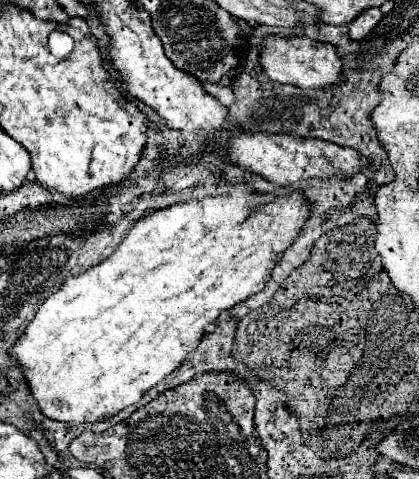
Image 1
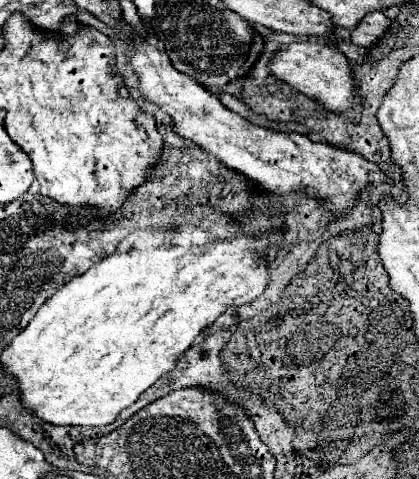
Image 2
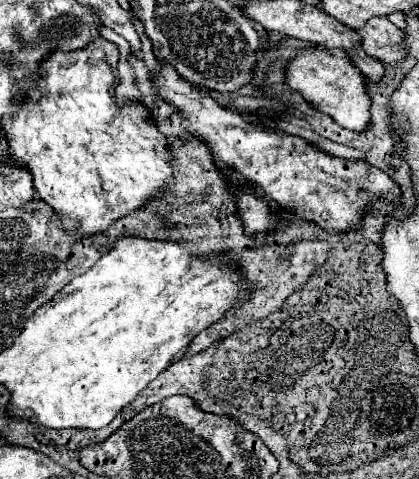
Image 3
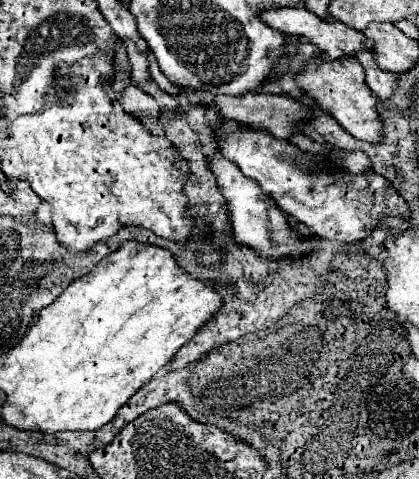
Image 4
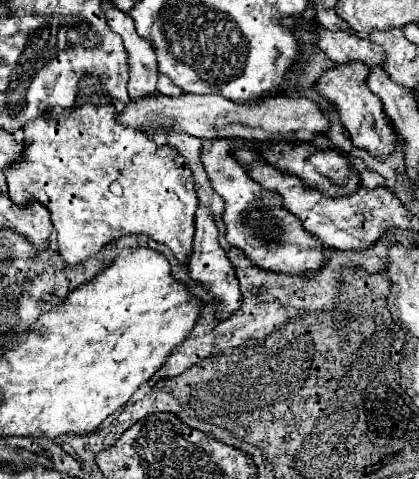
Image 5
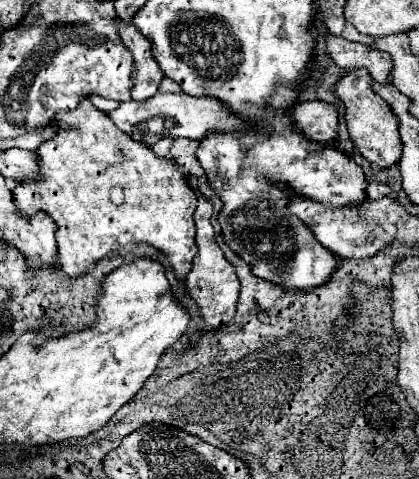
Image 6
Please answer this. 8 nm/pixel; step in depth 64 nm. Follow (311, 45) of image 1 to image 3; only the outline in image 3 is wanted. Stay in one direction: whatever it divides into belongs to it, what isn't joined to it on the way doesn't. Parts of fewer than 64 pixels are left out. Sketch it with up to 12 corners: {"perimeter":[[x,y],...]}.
{"perimeter":[[302,48],[286,82],[340,126],[364,132],[370,98],[344,50]]}

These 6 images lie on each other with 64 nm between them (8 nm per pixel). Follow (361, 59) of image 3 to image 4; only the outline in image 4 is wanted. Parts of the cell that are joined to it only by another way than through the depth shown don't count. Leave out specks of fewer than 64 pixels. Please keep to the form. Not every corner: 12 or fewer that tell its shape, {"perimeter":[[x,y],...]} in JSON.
{"perimeter":[[364,60],[366,84],[378,98],[396,90],[396,76]]}

